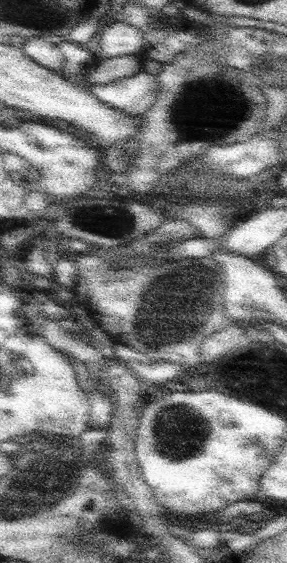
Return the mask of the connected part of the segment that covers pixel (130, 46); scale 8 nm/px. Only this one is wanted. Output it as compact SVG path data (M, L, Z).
M119 19L108 26L101 35L100 60L134 55L143 49L145 37L143 31Z

